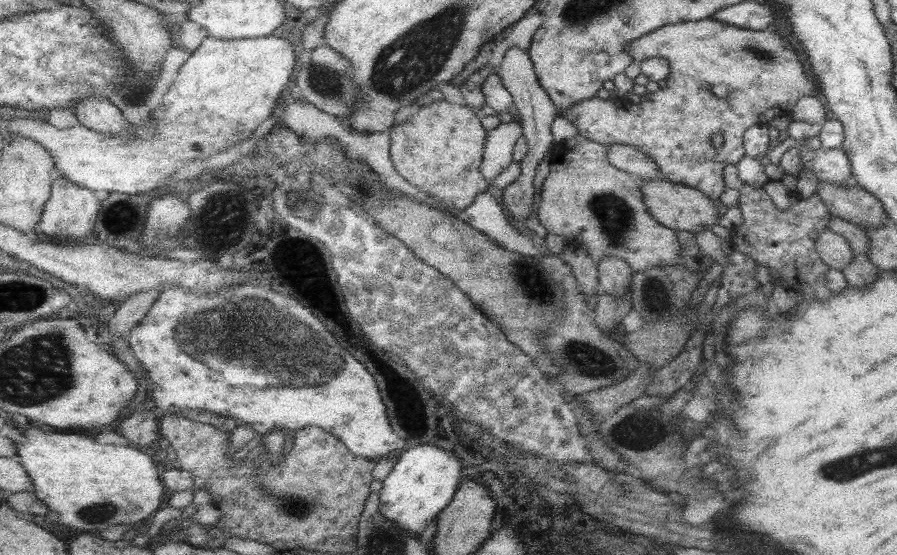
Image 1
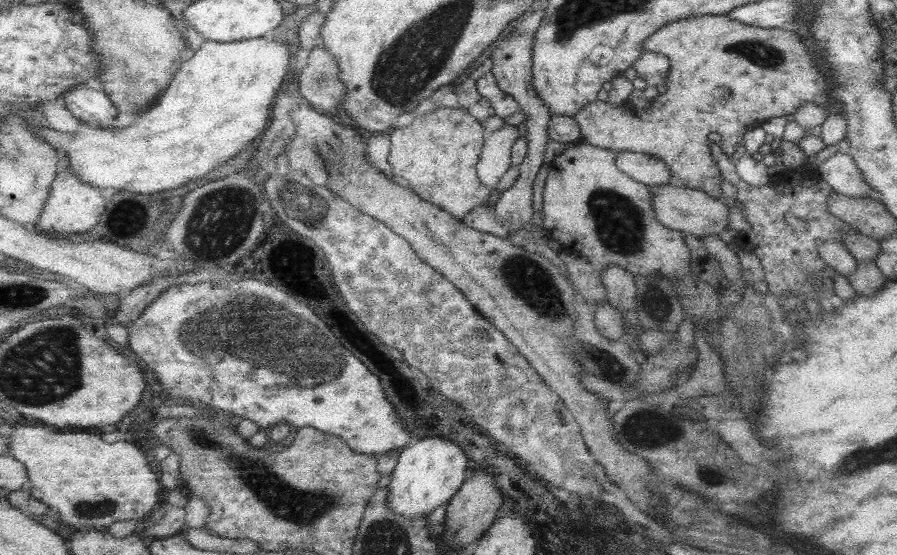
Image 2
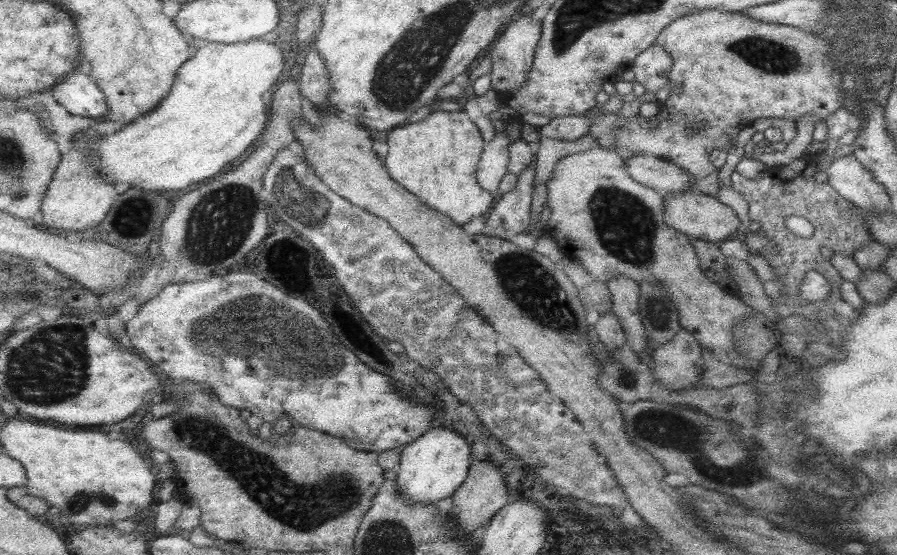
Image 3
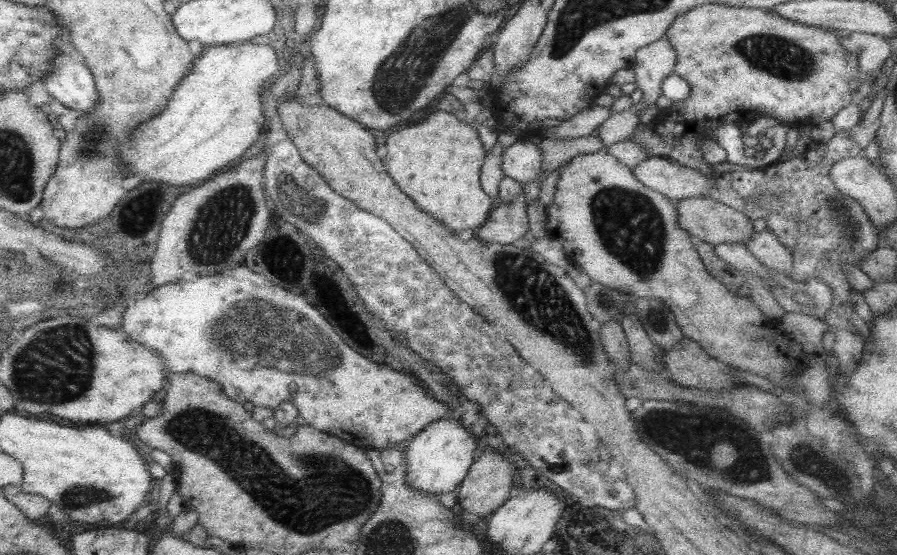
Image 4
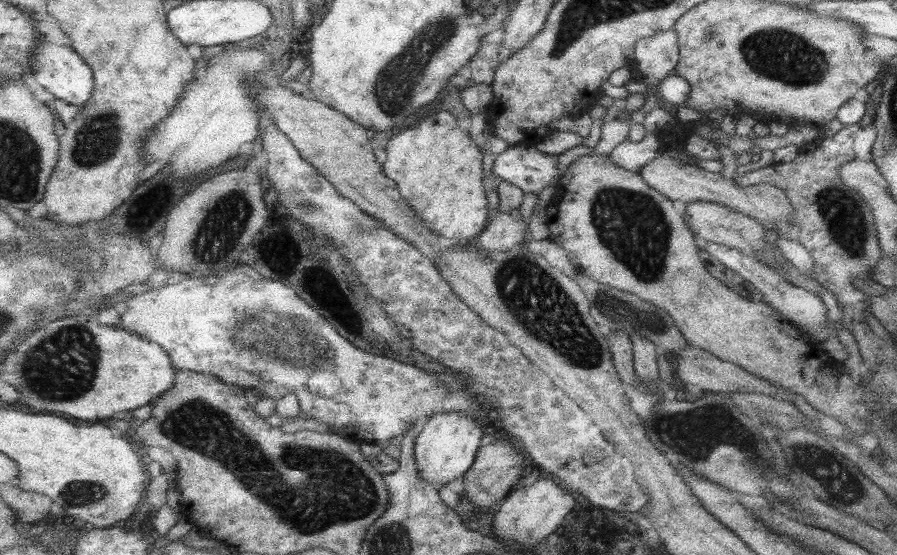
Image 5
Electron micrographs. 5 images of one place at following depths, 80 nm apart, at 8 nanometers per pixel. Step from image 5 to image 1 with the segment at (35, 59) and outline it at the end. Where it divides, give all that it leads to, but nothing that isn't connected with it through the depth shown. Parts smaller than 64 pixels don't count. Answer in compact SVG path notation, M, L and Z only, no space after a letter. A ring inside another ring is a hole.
M86 96L74 106L77 118L91 130L118 136L135 129L121 114L121 110L104 96Z

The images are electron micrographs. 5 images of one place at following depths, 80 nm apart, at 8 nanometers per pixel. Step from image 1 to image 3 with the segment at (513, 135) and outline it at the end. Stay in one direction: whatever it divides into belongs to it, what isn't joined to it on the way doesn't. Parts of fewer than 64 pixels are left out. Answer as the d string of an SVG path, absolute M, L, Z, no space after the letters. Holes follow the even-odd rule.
M505 132L496 133L484 148L478 168L478 183L493 192L493 196L500 200L503 196L497 194L500 190L503 177L510 171L510 144L509 136Z

